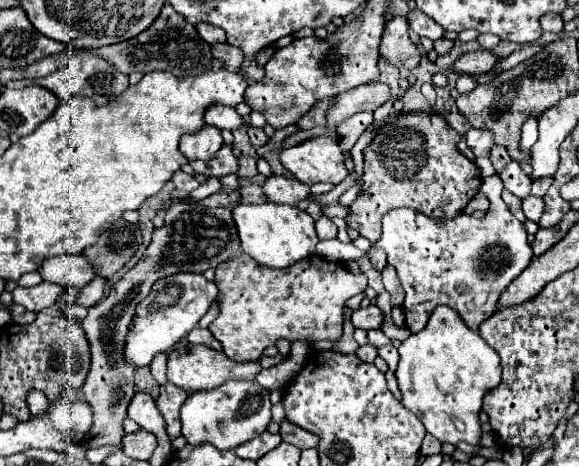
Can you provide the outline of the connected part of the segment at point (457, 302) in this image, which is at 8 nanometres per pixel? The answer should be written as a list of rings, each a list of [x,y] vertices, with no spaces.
[[[392,209],[392,211],[388,211],[388,213],[384,215],[384,219],[382,219],[382,237],[380,237],[380,241],[378,241],[376,245],[382,247],[382,249],[386,251],[386,255],[388,255],[388,263],[396,267],[396,273],[398,273],[400,283],[402,283],[404,293],[406,293],[404,305],[402,305],[402,309],[404,309],[404,317],[406,317],[406,327],[408,327],[412,333],[420,333],[420,329],[426,327],[428,317],[432,315],[432,311],[434,311],[438,305],[454,307],[454,309],[462,315],[462,319],[466,321],[468,327],[478,329],[480,323],[482,323],[484,319],[488,319],[492,313],[496,313],[496,309],[498,309],[498,299],[500,299],[500,295],[504,293],[504,289],[506,289],[506,287],[508,287],[508,285],[510,285],[510,283],[512,283],[512,281],[514,281],[514,279],[516,279],[516,277],[528,267],[528,263],[530,263],[532,257],[534,257],[534,253],[532,253],[532,249],[530,249],[530,243],[526,241],[524,225],[522,225],[520,221],[514,221],[514,215],[484,215],[482,221],[474,221],[474,217],[432,219],[432,217],[428,217],[428,215],[420,213],[420,211],[414,211],[414,209]]]

